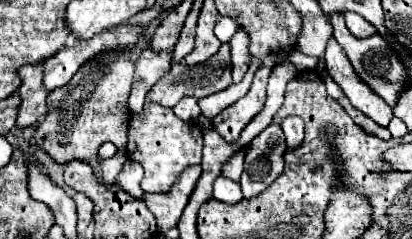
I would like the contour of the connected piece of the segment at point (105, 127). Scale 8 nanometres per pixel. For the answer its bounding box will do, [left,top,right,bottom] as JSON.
[33,54,143,200]

